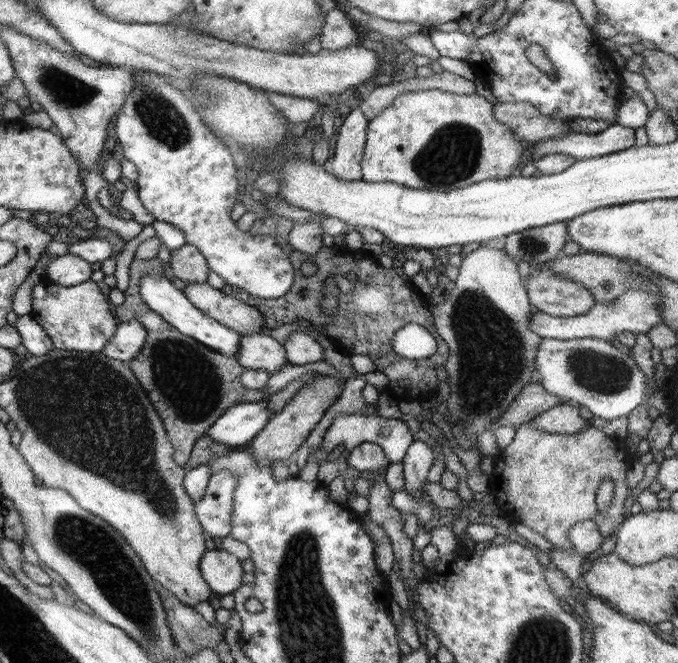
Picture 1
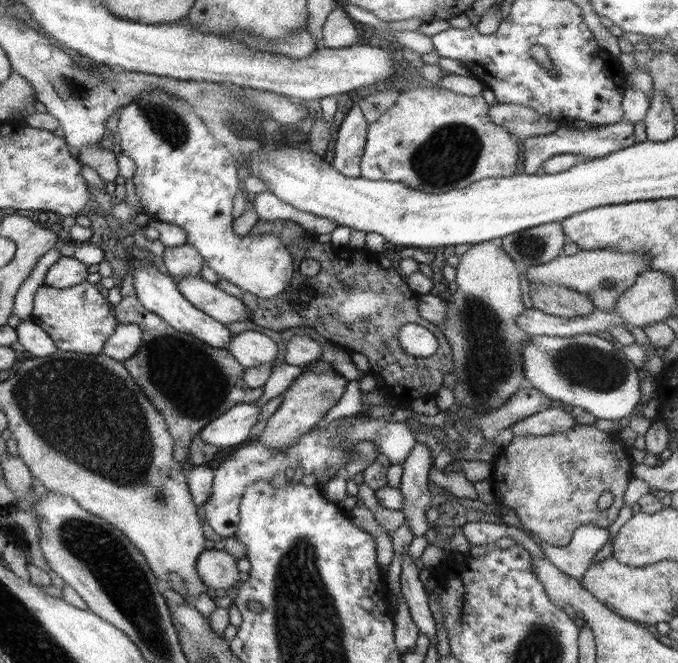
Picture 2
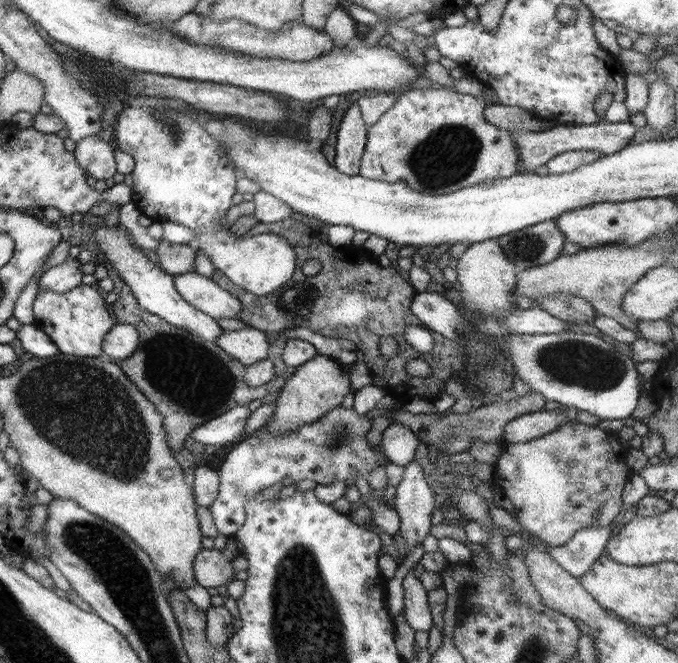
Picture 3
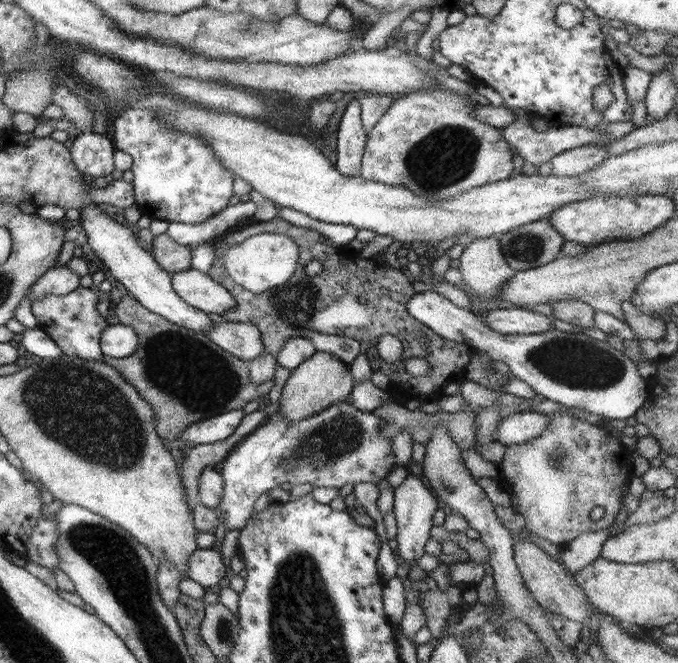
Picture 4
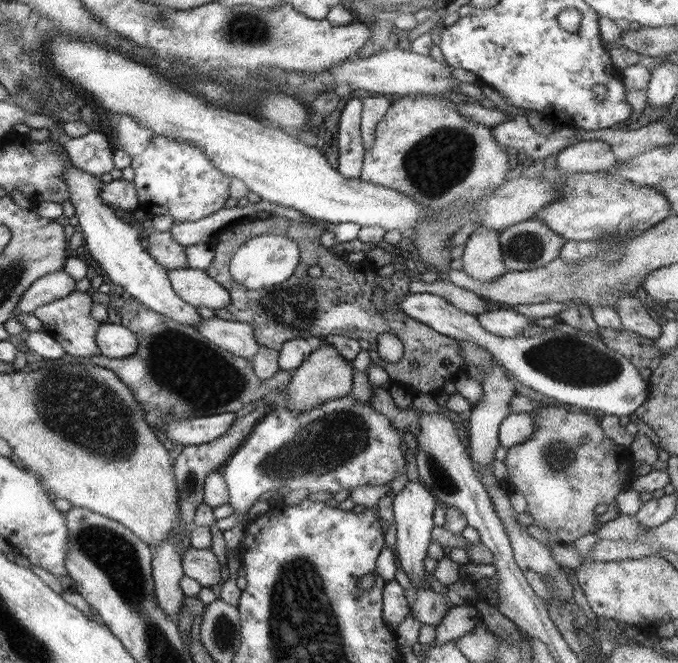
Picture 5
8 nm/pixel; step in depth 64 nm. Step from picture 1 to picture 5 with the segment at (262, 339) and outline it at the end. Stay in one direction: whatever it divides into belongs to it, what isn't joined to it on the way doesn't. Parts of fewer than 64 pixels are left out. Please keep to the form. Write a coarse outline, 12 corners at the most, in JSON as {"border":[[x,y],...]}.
{"border":[[214,317],[193,327],[211,344],[241,358],[257,352],[253,327]]}

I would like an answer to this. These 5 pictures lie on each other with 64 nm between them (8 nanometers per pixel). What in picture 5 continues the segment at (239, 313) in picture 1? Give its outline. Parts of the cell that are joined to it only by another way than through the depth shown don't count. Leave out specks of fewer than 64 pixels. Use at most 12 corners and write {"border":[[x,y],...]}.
{"border":[[201,270],[167,271],[169,284],[191,306],[219,310],[229,293]]}

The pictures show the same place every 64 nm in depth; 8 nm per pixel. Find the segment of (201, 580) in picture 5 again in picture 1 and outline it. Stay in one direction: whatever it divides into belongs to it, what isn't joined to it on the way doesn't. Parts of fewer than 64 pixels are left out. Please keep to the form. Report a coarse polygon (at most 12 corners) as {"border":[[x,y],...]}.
{"border":[[206,550],[198,565],[216,594],[242,585],[241,561],[224,550]]}

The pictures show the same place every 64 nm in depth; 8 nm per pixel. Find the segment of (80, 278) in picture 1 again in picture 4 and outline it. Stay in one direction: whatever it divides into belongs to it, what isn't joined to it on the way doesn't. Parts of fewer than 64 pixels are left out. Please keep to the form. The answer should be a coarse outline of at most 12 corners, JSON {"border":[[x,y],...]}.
{"border":[[65,265],[51,268],[30,286],[33,303],[43,295],[69,294],[80,277]]}

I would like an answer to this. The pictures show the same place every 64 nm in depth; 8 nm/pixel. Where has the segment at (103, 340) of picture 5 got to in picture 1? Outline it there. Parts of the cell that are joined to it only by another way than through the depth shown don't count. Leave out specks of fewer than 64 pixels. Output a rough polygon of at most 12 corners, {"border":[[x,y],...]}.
{"border":[[135,320],[115,325],[102,348],[107,358],[129,362],[145,342]]}

